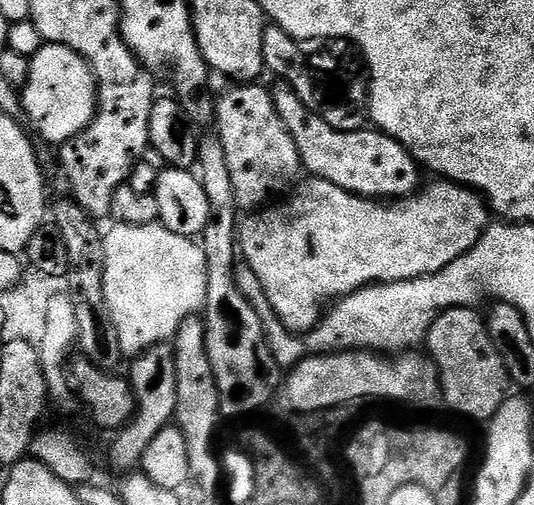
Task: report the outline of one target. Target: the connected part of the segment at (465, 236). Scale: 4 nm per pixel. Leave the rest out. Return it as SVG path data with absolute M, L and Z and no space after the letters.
M315 178L305 181L287 198L245 215L238 224L238 252L243 263L262 282L276 317L297 334L311 332L329 305L341 296L349 296L368 284L422 278L450 266L480 241L490 223L490 209L479 191L443 178L429 188L421 187L415 194L391 202L366 200L342 190L342 186L334 186L334 182Z

